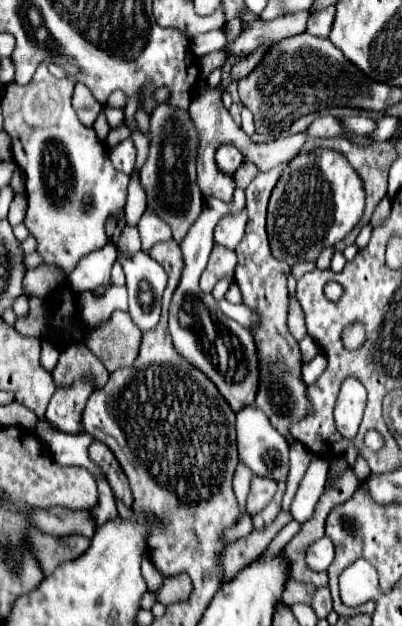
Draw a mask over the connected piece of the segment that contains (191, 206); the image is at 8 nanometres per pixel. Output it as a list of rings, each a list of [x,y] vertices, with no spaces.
[[[173,105],[153,109],[149,121],[149,157],[141,169],[141,187],[147,195],[147,209],[169,223],[177,243],[183,241],[187,229],[203,211],[203,193],[199,191],[195,173],[197,143],[197,129],[187,109],[175,109]]]

